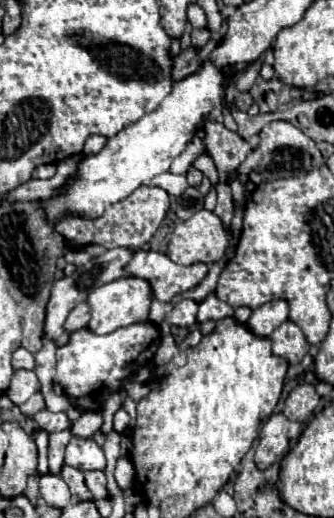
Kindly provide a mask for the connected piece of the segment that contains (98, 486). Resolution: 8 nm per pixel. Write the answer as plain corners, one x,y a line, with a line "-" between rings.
87,471
85,473
85,485
91,491
93,499
103,499
105,497
105,475
103,471

